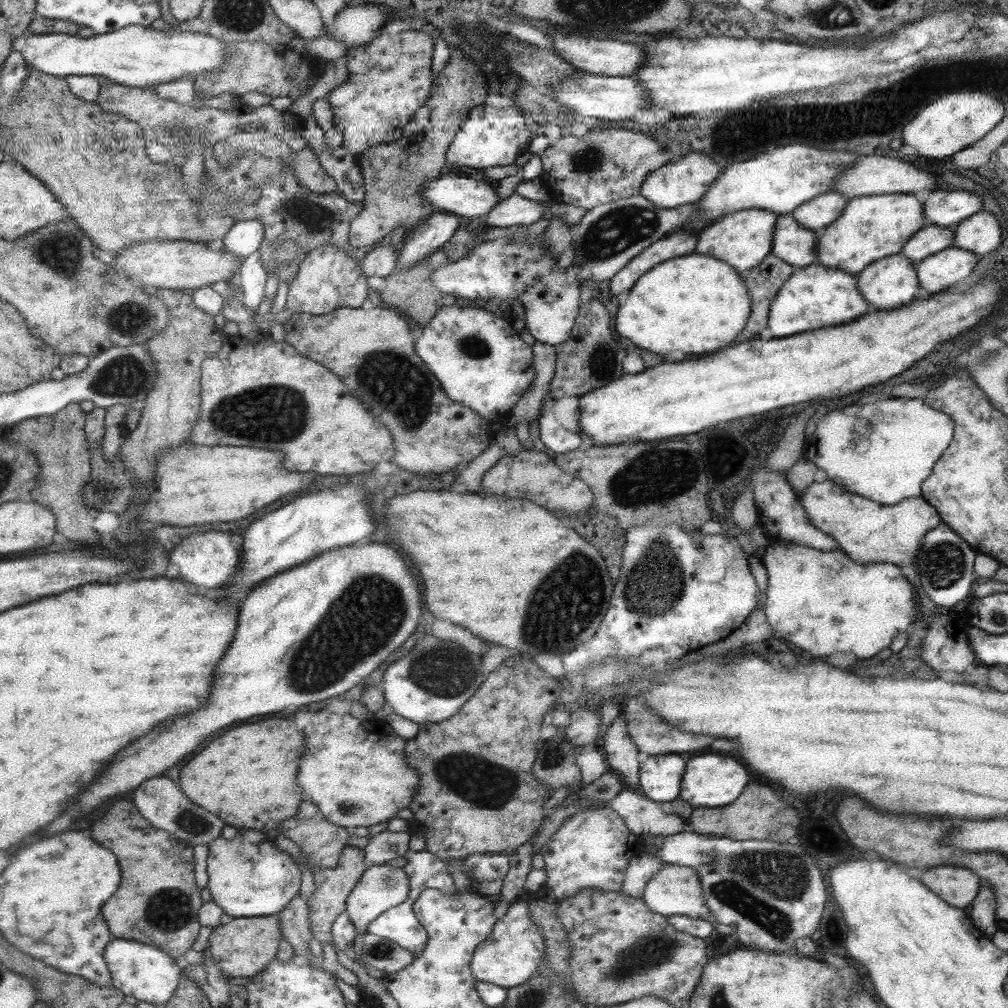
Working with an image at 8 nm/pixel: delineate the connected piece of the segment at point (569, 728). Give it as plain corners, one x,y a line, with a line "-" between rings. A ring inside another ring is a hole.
586,702
584,707
571,713
569,725
563,726
563,740
577,748
591,747
599,734
599,719
600,714
588,709

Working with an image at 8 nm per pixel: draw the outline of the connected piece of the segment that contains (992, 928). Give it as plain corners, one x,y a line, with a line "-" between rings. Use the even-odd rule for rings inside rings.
985,884
979,886
977,896
969,905
969,918
985,936
991,936
998,930
997,920
994,918
995,903
994,892

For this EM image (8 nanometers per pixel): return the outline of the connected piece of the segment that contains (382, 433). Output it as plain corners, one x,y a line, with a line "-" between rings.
261,333
259,340
251,341
241,340
239,344
225,344
223,348
220,348
219,352
215,353
215,356
204,360
202,364
202,410
198,415
198,422
195,423
194,428
190,432
190,444
198,444
203,446
255,446
255,448
275,448
275,450
281,450
281,452
287,452
287,470
293,472
312,472
315,474
335,474
339,476
343,472
343,466
347,466
349,462
357,466
357,472
369,472
373,470
373,464
377,464
379,460
390,461
394,456
395,444
392,434
389,434
385,430
385,426
381,422
375,420
375,416
371,414
370,410
367,410
357,398
349,396
345,392
345,386
343,382
333,376
330,370
325,370
324,365
320,365
317,361
311,360
309,357
303,356
291,347
289,344
281,341
272,340
272,338
266,334

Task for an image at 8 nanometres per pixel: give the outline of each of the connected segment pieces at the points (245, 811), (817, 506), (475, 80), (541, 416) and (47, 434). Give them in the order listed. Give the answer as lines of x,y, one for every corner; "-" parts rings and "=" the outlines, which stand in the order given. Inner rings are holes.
283,718
233,728
183,766
179,784
195,804
211,808
215,816
223,816
227,826
269,830
273,834
283,820
299,810
301,790
295,774
299,758
305,754
303,740
305,736
295,722
=
829,479
811,483
799,498
808,519
837,542
838,550
859,564
883,562
901,566
911,562
918,556
926,533
942,522
937,510
921,496
887,506
848,491
=
451,52
443,70
436,74
430,98
425,104
430,108
428,124
421,131
408,137
399,135
389,143
379,144
376,147
370,146
358,156
358,167
362,172
362,187
365,188
365,196
361,202
362,209
350,222
349,243
353,248
369,248
374,242
379,242
384,236
387,236
396,226
402,226
407,230
417,227
435,212
435,208
431,206
431,203
422,200
420,197
422,184
425,181
436,179
446,169
446,152
454,140
455,131
466,119
468,110
483,103
486,90
487,84
484,78
480,76
477,66
474,66
469,58
465,59
464,56
461,56
461,52
-
376,155
384,159
385,165
381,170
376,170
370,165
370,161
=
549,392
541,400
541,410
538,414
538,438
544,448
552,455
565,454
583,446
582,435
578,431
565,430
556,419
553,404
555,400
=
79,403
66,406
63,412
59,412
59,424
52,427
50,416
37,416
37,418
27,418
21,420
17,427
11,431
10,435
15,438
19,445
25,445
30,452
39,458
40,473
38,474
38,483
34,489
31,489
29,496
41,504
47,504
58,517
59,534
68,541
83,542
91,546
101,546
101,534
93,528
93,522
99,518
99,511
91,508
84,495
84,486
92,481
92,456
88,449
86,429
86,420
88,413
81,410

